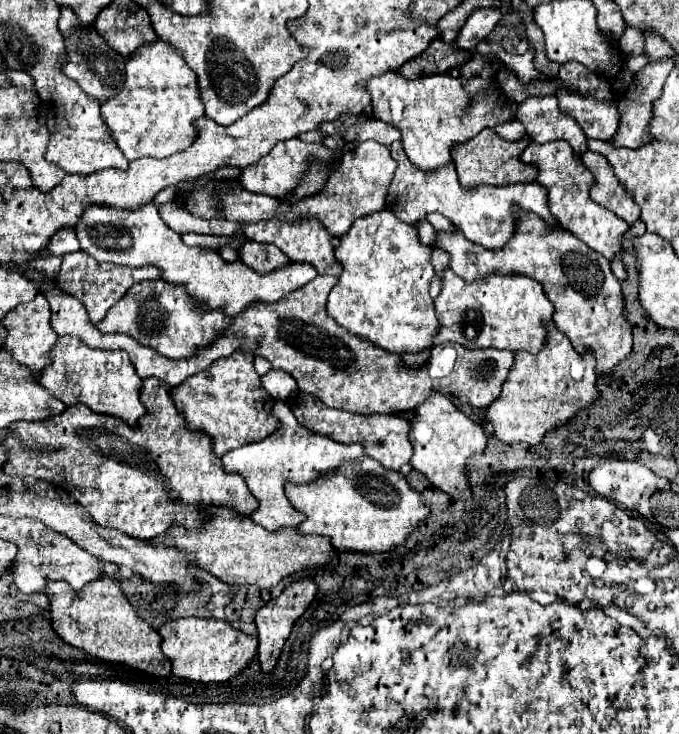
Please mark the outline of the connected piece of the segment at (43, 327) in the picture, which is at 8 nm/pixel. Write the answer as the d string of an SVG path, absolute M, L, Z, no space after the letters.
M38 294L32 302L16 306L2 320L2 326L4 326L6 334L8 334L4 338L4 344L2 344L4 350L8 350L12 354L12 358L16 358L18 364L30 368L30 372L34 376L38 376L52 362L50 360L50 350L54 348L54 344L58 340L58 336L52 332L52 326L50 326L50 306L48 306L46 296L44 294Z

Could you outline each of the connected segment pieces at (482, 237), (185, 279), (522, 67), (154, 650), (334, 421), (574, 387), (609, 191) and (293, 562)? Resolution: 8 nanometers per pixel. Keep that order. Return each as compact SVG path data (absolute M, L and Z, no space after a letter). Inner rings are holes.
M394 142L390 146L392 158L398 162L394 180L388 188L386 208L392 210L402 222L414 226L420 220L426 220L428 214L438 212L446 216L468 240L488 248L488 250L500 250L516 230L516 216L518 210L528 210L538 214L550 228L556 228L556 220L552 218L548 210L548 192L540 184L516 184L516 186L480 186L480 188L464 188L458 182L458 174L454 170L454 164L446 164L434 172L422 172L418 166L414 166L408 156L402 150L402 142Z
M146 204L138 210L112 210L108 206L92 206L84 212L80 224L76 226L76 236L82 250L98 262L114 262L130 268L156 266L158 270L162 270L160 278L164 282L184 286L194 302L204 304L206 310L222 310L230 318L242 314L256 302L278 302L318 276L316 268L304 262L290 262L284 268L262 276L240 260L224 262L216 250L190 248L182 242L178 232L170 230L164 224L154 204Z
M480 42L476 46L476 50L484 52L484 54L488 54L488 52L496 54L504 62L504 66L510 68L524 84L530 84L534 80L546 80L546 76L534 64L534 54L528 50L524 54L508 54L500 44L486 44L486 42Z
M102 576L82 590L72 590L62 582L50 582L46 590L46 596L50 598L52 628L66 644L80 648L98 660L126 664L158 678L164 678L172 672L170 660L160 650L160 634L136 616L120 590L120 582Z
M296 390L286 402L292 408L292 412L296 414L300 424L304 424L304 426L312 428L314 432L324 434L340 444L362 444L366 450L366 456L378 460L384 468L400 470L412 458L412 442L408 440L410 422L400 416L382 416L382 414L360 416L360 414L344 412L344 410L334 410L334 408L324 406L318 398L304 394L300 390Z
M554 326L548 332L548 342L546 346L538 352L538 354L530 354L530 352L516 352L516 360L514 360L514 368L502 388L500 398L488 406L486 410L486 422L492 424L492 434L496 440L504 442L504 444L528 444L528 446L538 446L546 432L568 424L580 410L592 406L598 398L600 392L596 388L596 360L592 360L592 354L580 354L572 348L570 340L560 334Z
M588 150L584 154L582 162L594 174L594 182L590 186L592 200L596 204L612 210L616 216L620 216L628 224L634 224L640 218L640 208L634 202L632 194L628 194L624 184L616 178L608 160L602 154Z
M212 508L210 520L208 524L204 524L204 530L188 532L186 528L174 526L164 538L152 540L152 544L180 548L180 552L188 560L192 560L192 564L198 564L222 582L236 586L258 586L262 590L270 590L282 578L306 568L322 568L334 556L338 556L328 536L300 534L296 528L280 528L278 532L268 532L262 526L254 524L250 518L240 520L228 508Z

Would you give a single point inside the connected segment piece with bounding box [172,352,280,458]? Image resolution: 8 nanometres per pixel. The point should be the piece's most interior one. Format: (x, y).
(227, 401)

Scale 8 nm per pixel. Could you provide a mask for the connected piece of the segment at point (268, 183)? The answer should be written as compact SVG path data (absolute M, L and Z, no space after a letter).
M292 138L292 140L284 140L284 142L276 144L274 150L268 156L258 160L258 164L244 168L242 176L240 176L240 182L242 182L244 190L248 190L248 192L268 194L268 196L280 200L280 198L290 196L298 188L298 184L302 182L302 178L308 172L310 164L324 164L326 166L326 174L330 176L334 170L338 170L340 160L342 160L342 154L340 152L332 152L322 142L306 144L306 142L298 140L298 138Z

